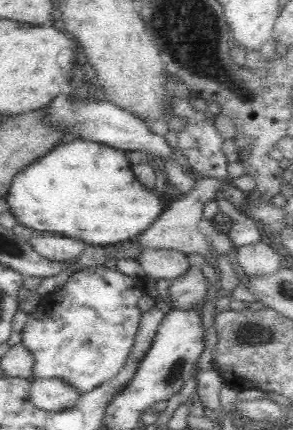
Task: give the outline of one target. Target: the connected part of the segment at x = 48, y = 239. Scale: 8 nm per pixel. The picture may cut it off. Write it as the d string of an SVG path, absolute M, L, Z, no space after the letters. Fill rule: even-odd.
M44 232L36 233L30 243L38 255L52 263L72 261L88 246L84 241L72 237Z

